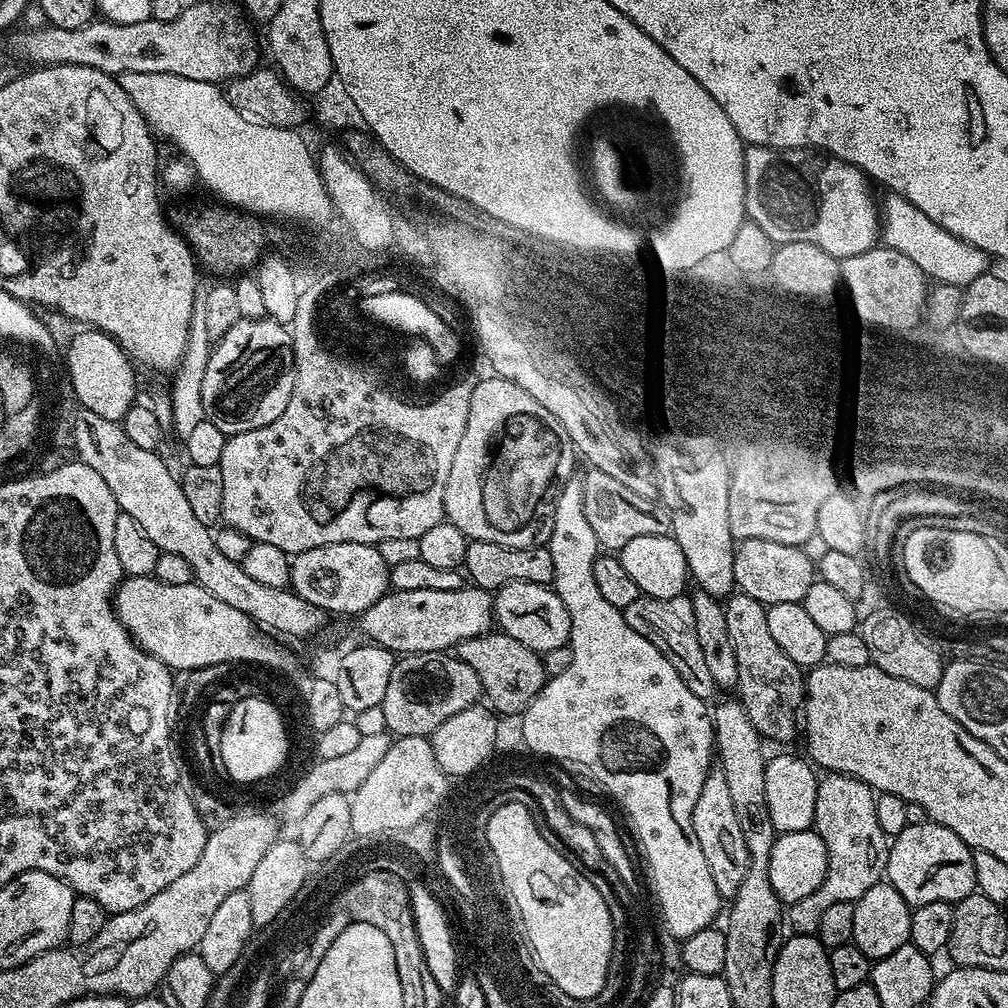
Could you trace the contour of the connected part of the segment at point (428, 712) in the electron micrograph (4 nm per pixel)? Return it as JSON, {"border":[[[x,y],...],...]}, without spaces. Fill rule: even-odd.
{"border":[[[451,651],[446,652],[410,652],[401,655],[397,659],[394,670],[390,674],[390,683],[386,685],[386,698],[382,698],[380,703],[380,709],[382,714],[386,714],[386,726],[388,727],[388,732],[391,733],[393,737],[397,736],[427,736],[431,737],[434,730],[438,730],[438,726],[442,726],[442,722],[446,722],[446,718],[454,718],[454,714],[458,714],[458,710],[466,710],[472,704],[477,703],[481,699],[482,689],[480,683],[478,682],[478,674],[474,674],[474,670],[470,670],[470,666],[466,666],[466,662],[462,662],[456,657]]]}

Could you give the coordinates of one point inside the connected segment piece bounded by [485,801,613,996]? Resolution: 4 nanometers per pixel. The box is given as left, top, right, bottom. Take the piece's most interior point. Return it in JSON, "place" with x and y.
{"place":[571,926]}

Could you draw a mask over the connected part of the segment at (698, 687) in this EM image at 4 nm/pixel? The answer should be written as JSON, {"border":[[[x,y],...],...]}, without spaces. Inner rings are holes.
{"border":[[[640,595],[630,606],[623,608],[623,614],[630,630],[642,634],[678,670],[682,682],[686,682],[687,688],[698,698],[706,702],[711,701],[711,696],[718,692],[714,678],[710,678],[710,670],[706,667],[706,661],[702,655],[702,646],[698,642],[698,633],[694,627],[694,606],[687,595],[675,596],[674,598],[650,598],[646,595]]]}

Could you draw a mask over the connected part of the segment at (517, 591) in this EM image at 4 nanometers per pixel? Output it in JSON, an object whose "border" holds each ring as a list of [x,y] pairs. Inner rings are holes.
{"border":[[[510,582],[494,592],[494,620],[499,631],[541,654],[568,644],[572,639],[572,619],[558,594],[547,584]]]}

